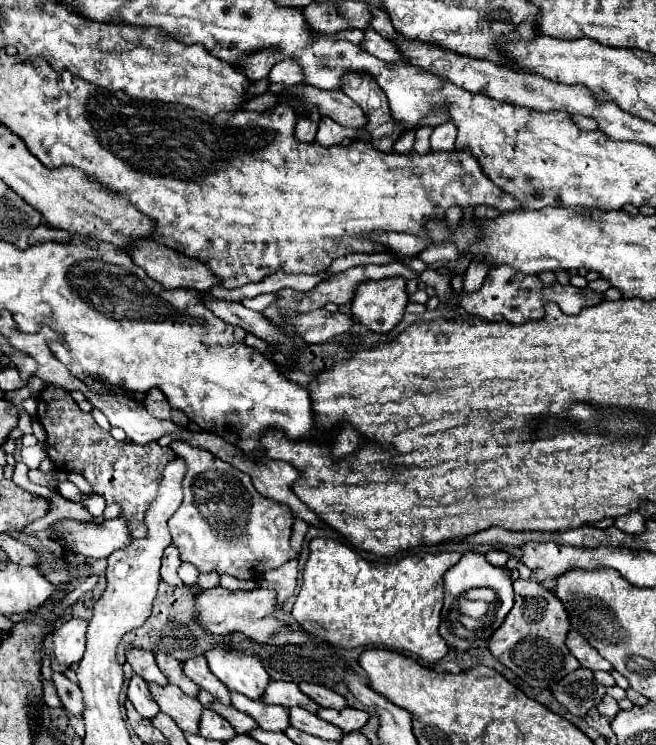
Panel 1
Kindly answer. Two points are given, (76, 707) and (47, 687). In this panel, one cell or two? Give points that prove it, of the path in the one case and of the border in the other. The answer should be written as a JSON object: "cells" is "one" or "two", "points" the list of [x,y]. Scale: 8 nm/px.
{"cells":"two","points":[[51,680],[53,681],[58,697],[61,699],[61,702],[63,703],[65,710]]}

